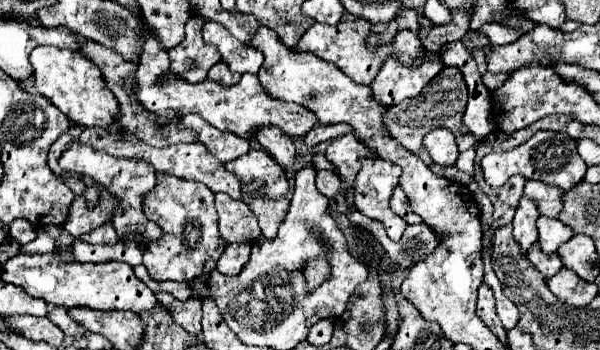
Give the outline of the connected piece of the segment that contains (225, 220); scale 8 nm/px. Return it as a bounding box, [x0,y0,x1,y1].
[215,194,261,244]

